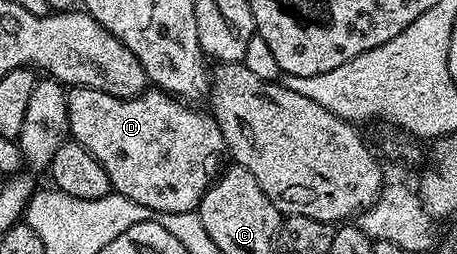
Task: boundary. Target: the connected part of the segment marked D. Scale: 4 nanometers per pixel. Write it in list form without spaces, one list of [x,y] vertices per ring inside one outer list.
[[[153,86],[141,93],[141,95],[133,97],[130,100],[123,98],[115,98],[111,94],[103,94],[103,90],[91,90],[90,88],[74,87],[68,93],[69,100],[69,136],[82,144],[88,152],[93,155],[99,162],[99,166],[103,166],[103,170],[107,170],[107,178],[112,191],[119,193],[121,196],[131,198],[131,202],[139,202],[139,206],[147,206],[153,213],[158,212],[195,212],[201,207],[201,199],[204,198],[206,190],[210,184],[217,179],[222,171],[223,163],[221,159],[227,156],[225,139],[219,130],[217,121],[213,119],[208,111],[200,112],[197,106],[192,106],[186,101],[169,95],[168,92],[161,91],[160,88]]]

